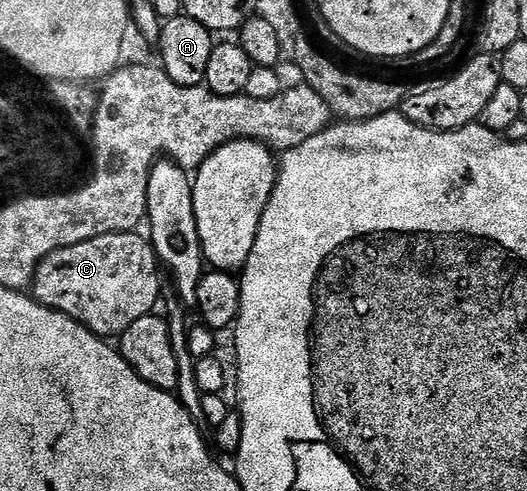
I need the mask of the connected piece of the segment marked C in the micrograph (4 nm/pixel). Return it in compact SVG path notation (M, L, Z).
M140 232L103 234L43 258L32 278L30 294L40 305L73 318L91 334L116 340L134 320L142 320L142 316L157 309L160 274L162 278L162 263L145 235L143 238Z

